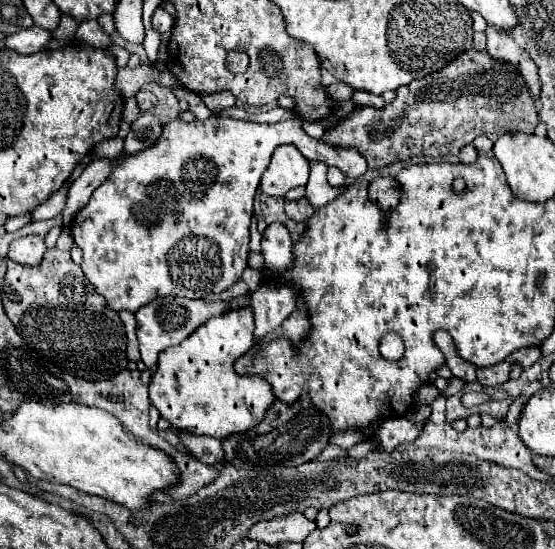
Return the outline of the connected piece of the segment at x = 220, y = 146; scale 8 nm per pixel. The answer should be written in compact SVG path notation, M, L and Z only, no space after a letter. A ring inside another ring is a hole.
M215 115L195 123L175 119L163 127L163 135L153 147L125 157L71 221L73 239L83 249L81 269L95 291L107 299L111 309L135 313L155 297L179 295L189 299L213 299L237 283L247 267L253 197L271 153L283 143L299 147L309 161L323 161L325 165L337 167L349 179L357 179L367 171L367 161L357 149L333 147L327 141L309 137L301 127L301 119L279 123L251 123Z

